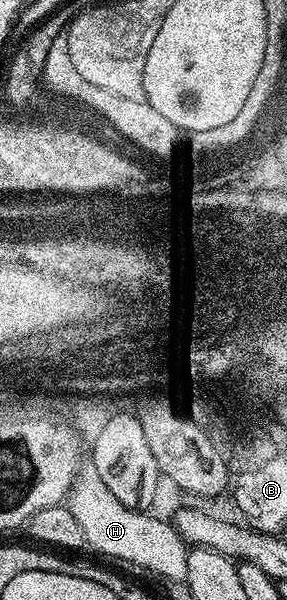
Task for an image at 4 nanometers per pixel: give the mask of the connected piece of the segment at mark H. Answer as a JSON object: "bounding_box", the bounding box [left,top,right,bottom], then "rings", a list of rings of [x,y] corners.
{"bounding_box":[68,466,188,582],"rings":[[[86,466],[78,473],[68,497],[68,507],[72,518],[80,522],[84,530],[86,544],[94,547],[102,556],[115,556],[126,564],[147,568],[167,582],[182,582],[187,579],[188,545],[174,528],[173,523],[157,520],[149,511],[129,508],[104,486],[100,474],[93,467]]]}

